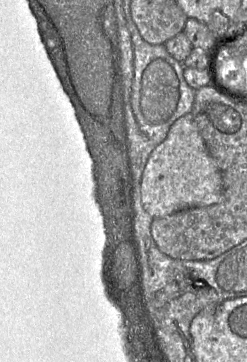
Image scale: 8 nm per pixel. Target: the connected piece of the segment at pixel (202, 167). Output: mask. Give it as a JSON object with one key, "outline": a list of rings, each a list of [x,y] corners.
{"outline":[[[192,114],[182,116],[148,158],[141,182],[143,207],[153,218],[162,218],[184,209],[217,204],[222,200],[222,190],[221,172]]]}

